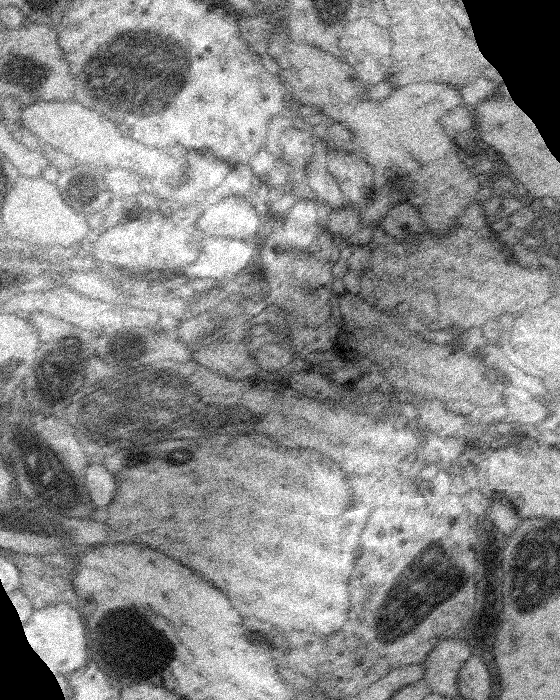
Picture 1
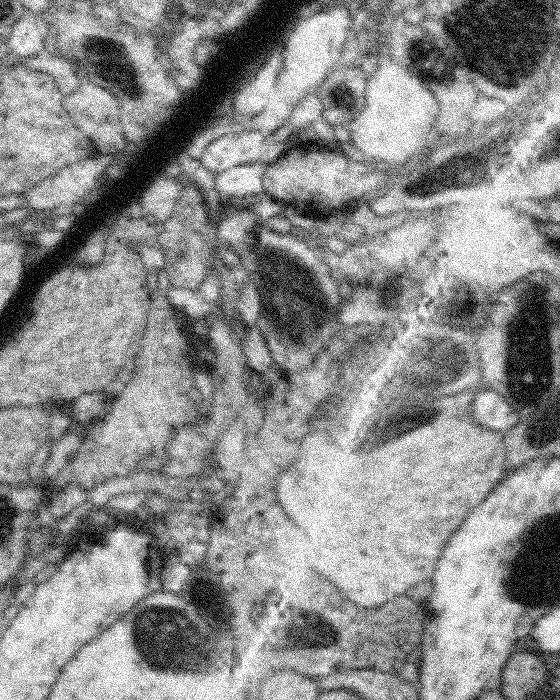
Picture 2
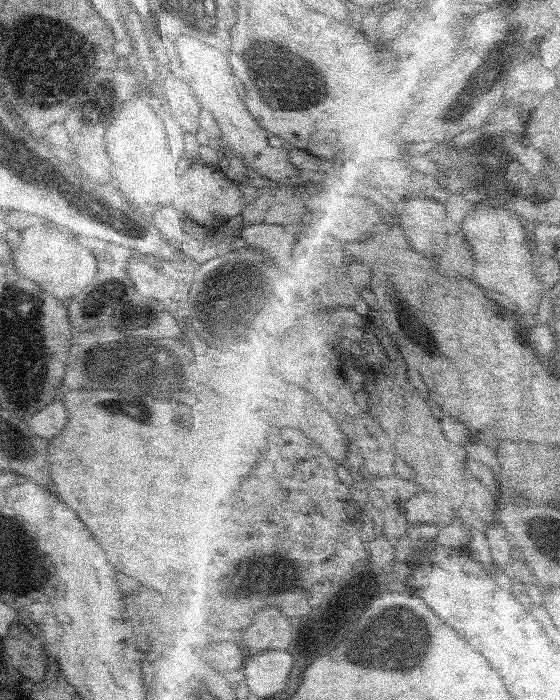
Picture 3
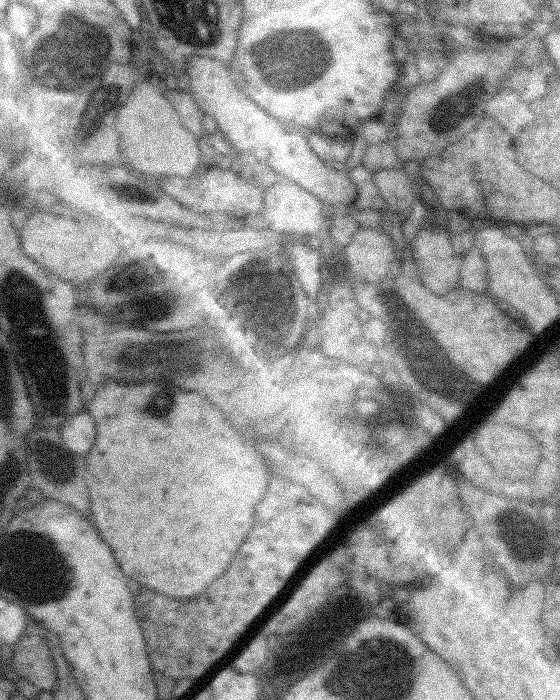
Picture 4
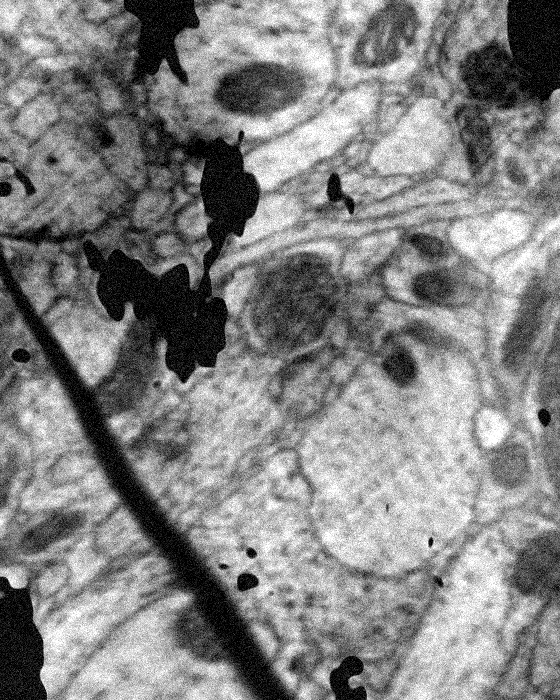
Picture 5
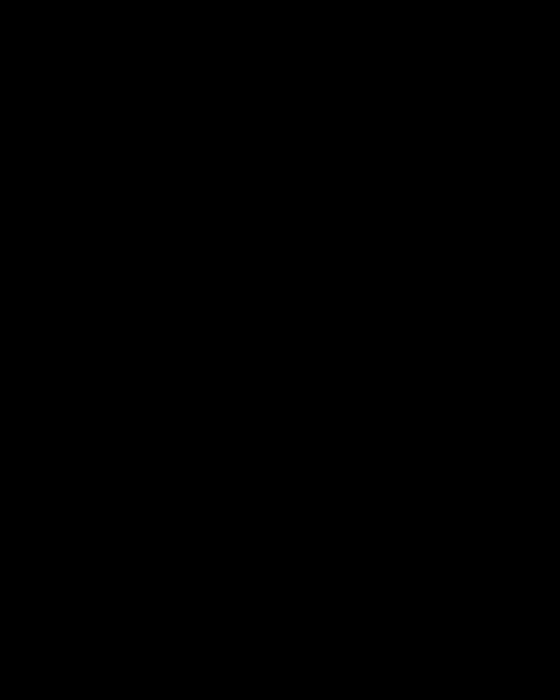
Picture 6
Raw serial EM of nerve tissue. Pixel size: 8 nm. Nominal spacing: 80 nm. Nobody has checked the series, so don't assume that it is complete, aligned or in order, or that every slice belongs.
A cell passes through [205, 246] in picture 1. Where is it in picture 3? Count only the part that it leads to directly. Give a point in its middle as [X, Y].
[273, 239]

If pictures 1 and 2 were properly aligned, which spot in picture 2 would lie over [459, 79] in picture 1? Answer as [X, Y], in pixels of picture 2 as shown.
[26, 181]

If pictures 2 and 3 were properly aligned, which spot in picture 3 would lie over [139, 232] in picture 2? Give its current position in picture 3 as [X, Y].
[381, 249]

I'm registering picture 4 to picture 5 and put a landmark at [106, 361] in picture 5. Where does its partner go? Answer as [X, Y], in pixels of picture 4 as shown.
[450, 347]

